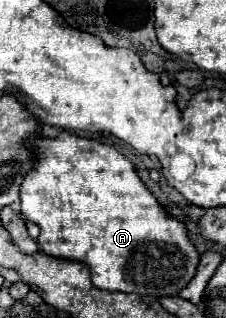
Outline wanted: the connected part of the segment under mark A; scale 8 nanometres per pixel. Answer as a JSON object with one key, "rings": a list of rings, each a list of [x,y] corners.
{"rings":[[[61,132],[59,138],[35,138],[35,140],[31,140],[31,144],[35,144],[35,148],[37,148],[39,164],[43,166],[43,170],[31,170],[25,176],[25,180],[21,184],[21,214],[41,228],[37,242],[41,244],[45,254],[55,256],[55,258],[65,258],[65,260],[79,260],[79,262],[87,264],[91,270],[91,280],[93,280],[95,288],[109,290],[109,292],[135,292],[135,294],[145,294],[145,296],[155,296],[155,298],[177,296],[193,280],[197,266],[199,266],[199,252],[197,252],[195,244],[191,242],[191,238],[187,236],[187,226],[179,218],[171,216],[167,212],[167,208],[147,190],[147,186],[137,176],[131,160],[127,160],[123,154],[119,154],[113,146],[107,146],[97,140],[81,138],[71,132]]]}

